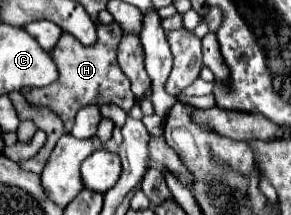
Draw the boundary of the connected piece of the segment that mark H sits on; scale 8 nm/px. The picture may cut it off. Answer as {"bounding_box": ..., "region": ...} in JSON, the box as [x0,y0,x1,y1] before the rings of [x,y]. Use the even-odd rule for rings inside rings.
{"bounding_box":[21,22,135,126],"region":[[[115,22],[109,26],[99,24],[99,40],[93,46],[83,46],[77,38],[65,32],[51,52],[59,68],[57,84],[51,84],[47,88],[25,88],[21,90],[21,94],[33,106],[43,106],[49,108],[51,112],[69,112],[69,121],[66,121],[69,122],[69,126],[75,122],[75,114],[89,104],[97,104],[97,106],[117,104],[129,114],[129,110],[135,104],[135,96],[131,92],[131,84],[127,76],[119,72],[119,64],[115,60],[119,42],[121,42],[121,32]]]}

